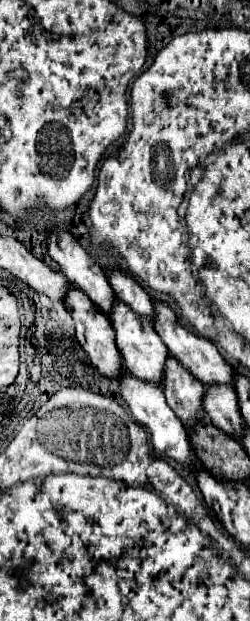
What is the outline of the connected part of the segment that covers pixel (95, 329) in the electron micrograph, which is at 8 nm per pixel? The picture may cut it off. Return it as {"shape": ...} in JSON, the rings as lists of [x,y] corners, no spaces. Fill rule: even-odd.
{"shape":[[[74,288],[74,292],[70,292],[70,300],[66,302],[68,312],[74,318],[76,324],[76,338],[80,342],[80,346],[84,348],[84,352],[88,354],[92,366],[106,378],[118,380],[124,376],[124,366],[122,366],[122,354],[116,346],[116,334],[114,334],[114,326],[110,324],[108,316],[102,316],[102,312],[98,312],[98,308],[92,304],[92,300],[78,288]]]}

